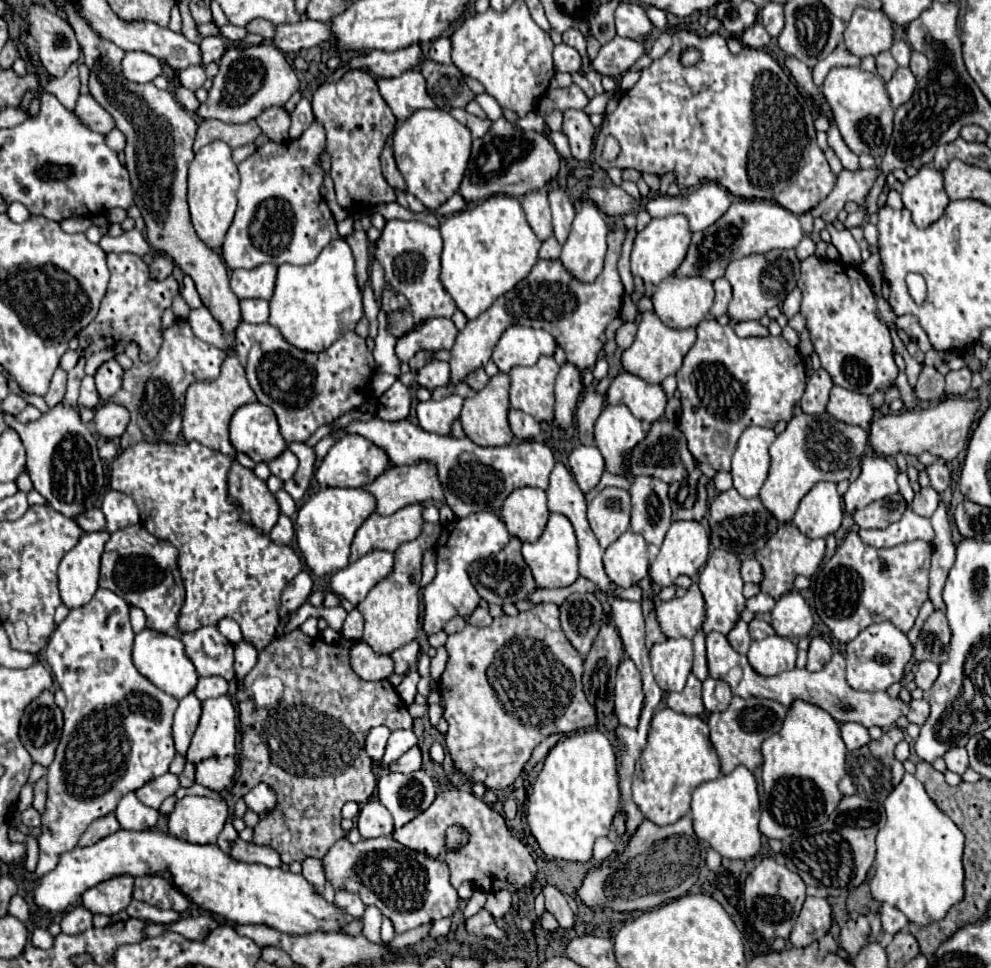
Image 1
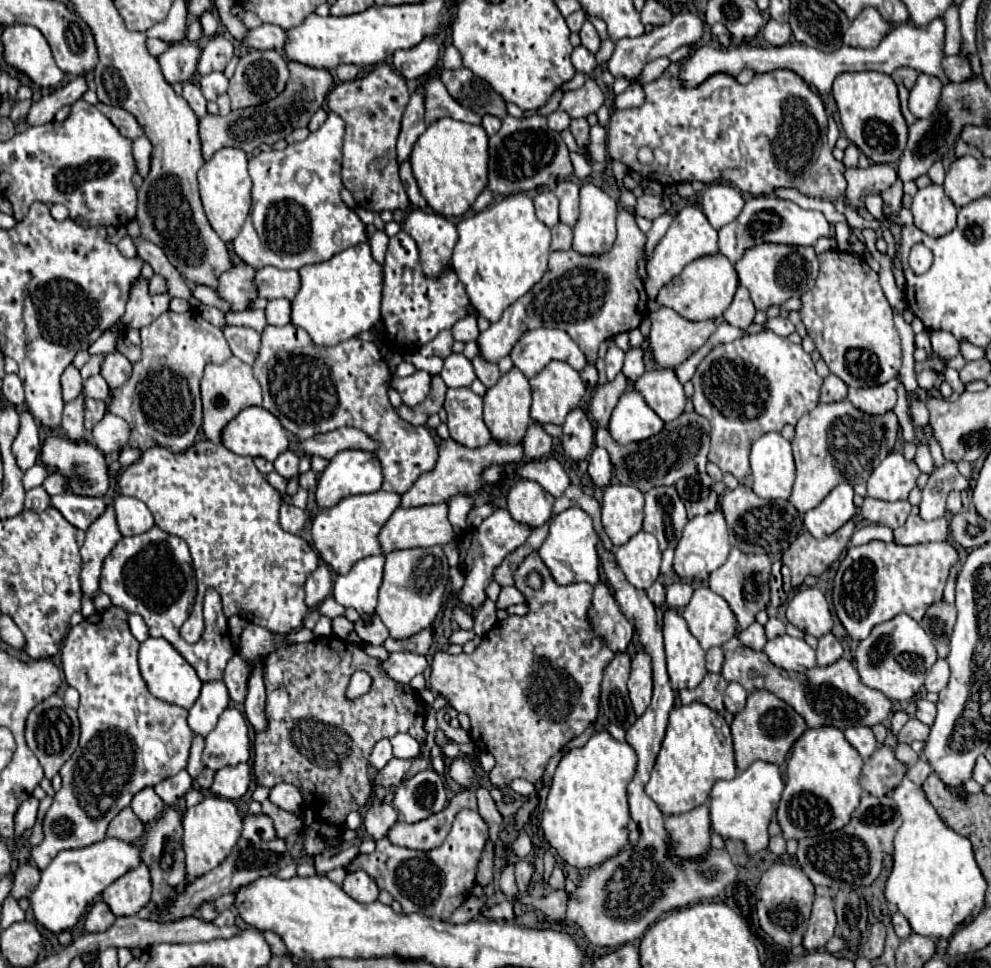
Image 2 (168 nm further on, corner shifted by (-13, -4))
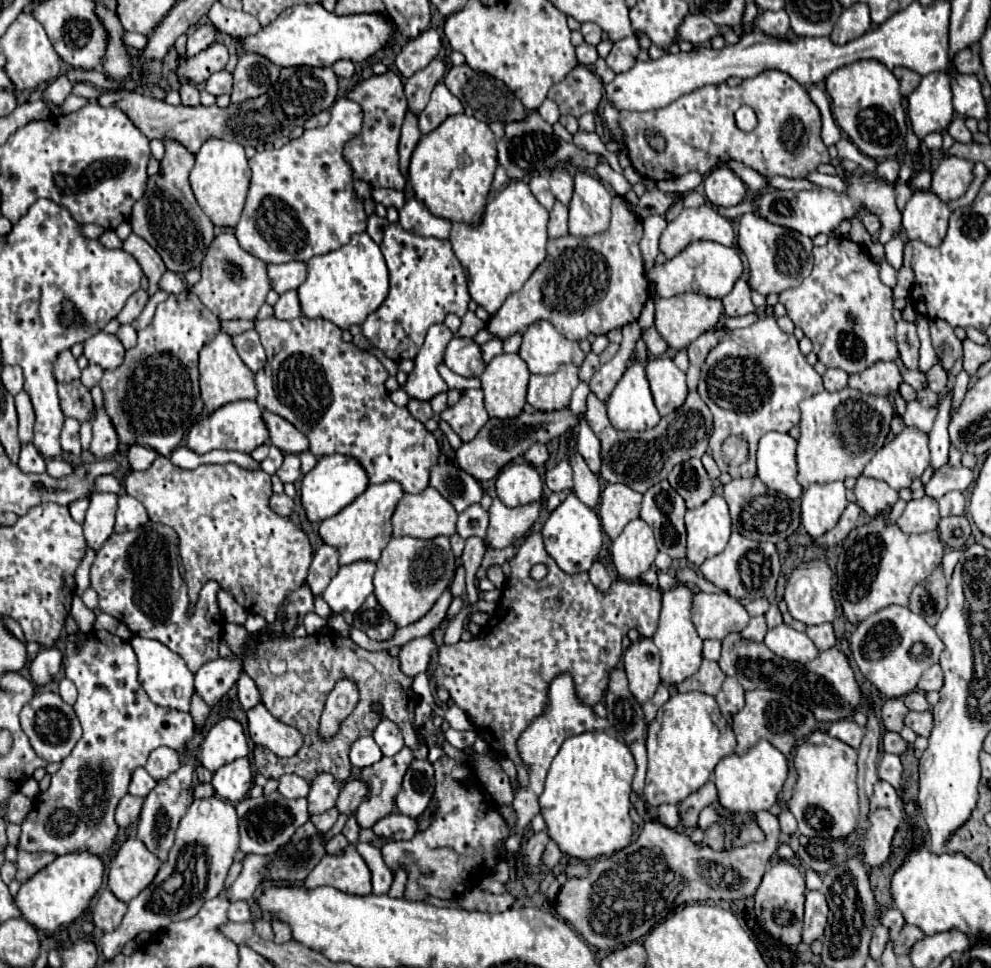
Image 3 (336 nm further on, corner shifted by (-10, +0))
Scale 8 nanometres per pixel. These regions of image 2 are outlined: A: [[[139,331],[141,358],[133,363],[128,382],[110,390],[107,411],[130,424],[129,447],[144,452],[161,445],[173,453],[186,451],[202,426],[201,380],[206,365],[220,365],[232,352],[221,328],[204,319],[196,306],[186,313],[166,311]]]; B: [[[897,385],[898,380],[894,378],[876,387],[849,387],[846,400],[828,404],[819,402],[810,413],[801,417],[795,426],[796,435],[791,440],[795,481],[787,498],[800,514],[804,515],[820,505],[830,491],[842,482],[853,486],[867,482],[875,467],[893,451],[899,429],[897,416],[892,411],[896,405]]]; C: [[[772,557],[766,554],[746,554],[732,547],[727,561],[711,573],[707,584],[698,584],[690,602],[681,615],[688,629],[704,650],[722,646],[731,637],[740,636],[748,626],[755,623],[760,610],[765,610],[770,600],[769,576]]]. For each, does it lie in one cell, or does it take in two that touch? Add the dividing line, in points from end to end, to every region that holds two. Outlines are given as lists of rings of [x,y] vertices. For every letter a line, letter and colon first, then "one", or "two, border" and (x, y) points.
A: one
B: two, border (846, 400), (849, 400), (857, 408), (869, 414), (881, 414), (888, 410), (891, 411)
C: two, border (707, 584), (725, 601), (731, 610), (736, 623), (735, 635)

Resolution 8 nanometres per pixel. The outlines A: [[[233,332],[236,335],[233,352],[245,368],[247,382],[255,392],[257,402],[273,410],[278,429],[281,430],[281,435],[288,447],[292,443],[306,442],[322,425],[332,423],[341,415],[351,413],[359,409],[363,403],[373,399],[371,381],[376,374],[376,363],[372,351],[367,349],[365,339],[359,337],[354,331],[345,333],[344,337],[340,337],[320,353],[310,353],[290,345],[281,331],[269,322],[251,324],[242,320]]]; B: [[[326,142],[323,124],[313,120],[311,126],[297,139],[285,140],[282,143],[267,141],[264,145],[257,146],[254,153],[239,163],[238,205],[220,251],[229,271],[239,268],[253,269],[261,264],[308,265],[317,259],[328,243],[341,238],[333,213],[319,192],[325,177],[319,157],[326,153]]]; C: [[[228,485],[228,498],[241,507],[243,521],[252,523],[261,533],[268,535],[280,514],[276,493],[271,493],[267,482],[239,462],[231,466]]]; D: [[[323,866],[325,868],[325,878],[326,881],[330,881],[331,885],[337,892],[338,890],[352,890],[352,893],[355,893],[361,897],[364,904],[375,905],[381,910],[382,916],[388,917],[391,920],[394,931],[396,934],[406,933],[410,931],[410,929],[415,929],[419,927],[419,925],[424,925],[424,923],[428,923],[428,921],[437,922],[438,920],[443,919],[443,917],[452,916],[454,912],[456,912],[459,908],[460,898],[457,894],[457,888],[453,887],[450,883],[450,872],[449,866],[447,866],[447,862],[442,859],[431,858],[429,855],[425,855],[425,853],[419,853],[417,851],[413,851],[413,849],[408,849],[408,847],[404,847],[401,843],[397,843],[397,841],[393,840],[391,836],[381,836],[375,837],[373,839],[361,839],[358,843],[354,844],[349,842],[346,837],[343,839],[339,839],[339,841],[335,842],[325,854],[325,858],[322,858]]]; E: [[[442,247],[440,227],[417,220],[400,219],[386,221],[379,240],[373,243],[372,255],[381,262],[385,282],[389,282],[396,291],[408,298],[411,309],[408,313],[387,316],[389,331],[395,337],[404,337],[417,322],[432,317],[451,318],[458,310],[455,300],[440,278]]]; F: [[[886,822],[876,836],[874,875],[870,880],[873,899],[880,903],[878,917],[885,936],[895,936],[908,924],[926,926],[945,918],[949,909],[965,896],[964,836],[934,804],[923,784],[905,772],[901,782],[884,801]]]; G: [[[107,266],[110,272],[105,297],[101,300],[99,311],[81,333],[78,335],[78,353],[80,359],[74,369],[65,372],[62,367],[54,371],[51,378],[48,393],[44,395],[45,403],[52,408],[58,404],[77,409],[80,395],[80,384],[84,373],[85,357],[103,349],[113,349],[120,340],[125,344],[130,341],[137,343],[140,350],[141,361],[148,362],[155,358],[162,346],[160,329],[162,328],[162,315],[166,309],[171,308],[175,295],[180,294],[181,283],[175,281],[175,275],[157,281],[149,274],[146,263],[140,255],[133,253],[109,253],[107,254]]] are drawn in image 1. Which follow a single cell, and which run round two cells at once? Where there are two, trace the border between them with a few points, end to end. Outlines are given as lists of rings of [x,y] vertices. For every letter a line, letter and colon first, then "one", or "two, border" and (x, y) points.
A: one
B: one
C: one
D: one
E: one
F: two, border (880, 904), (884, 902), (895, 906), (910, 921)
G: two, border (67, 373), (65, 392), (59, 401), (60, 403)

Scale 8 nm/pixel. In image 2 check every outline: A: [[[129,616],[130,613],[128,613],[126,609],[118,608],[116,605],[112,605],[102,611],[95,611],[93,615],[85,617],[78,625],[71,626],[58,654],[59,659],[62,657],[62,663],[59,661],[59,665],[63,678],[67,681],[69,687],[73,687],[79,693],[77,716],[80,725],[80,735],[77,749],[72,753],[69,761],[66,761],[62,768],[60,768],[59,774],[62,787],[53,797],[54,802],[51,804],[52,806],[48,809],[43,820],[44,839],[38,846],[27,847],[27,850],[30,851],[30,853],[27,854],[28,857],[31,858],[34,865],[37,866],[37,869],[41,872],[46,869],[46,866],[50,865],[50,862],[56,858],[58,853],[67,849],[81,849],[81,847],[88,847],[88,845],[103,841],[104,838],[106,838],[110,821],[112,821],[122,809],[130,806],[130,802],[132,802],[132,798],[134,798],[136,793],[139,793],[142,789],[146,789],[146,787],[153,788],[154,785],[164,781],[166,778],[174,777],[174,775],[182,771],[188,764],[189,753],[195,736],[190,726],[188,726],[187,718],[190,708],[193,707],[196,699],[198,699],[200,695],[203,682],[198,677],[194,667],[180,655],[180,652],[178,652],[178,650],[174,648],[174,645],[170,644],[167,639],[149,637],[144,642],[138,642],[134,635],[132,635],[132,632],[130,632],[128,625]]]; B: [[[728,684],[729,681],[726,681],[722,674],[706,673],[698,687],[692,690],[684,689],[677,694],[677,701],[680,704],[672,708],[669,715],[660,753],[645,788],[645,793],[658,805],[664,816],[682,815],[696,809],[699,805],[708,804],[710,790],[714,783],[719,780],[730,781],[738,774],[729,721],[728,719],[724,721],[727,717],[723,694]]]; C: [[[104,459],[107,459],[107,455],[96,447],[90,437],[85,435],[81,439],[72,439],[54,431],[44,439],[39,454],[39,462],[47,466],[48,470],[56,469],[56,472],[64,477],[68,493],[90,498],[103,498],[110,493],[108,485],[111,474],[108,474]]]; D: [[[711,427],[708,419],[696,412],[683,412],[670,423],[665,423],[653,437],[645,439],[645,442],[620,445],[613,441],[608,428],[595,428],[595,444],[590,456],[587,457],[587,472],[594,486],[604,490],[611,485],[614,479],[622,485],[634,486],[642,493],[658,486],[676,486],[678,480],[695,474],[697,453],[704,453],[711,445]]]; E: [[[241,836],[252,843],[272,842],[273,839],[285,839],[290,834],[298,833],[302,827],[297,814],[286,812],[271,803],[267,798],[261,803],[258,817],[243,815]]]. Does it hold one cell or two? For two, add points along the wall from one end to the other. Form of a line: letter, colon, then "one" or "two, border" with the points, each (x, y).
A: two, border (141, 642), (137, 661), (147, 688), (156, 697), (188, 710)
B: two, border (680, 704), (688, 704), (695, 701), (702, 702), (725, 715)
C: one
D: two, border (596, 445), (600, 445), (609, 455), (614, 478)
E: two, border (261, 812), (271, 818), (277, 837)

